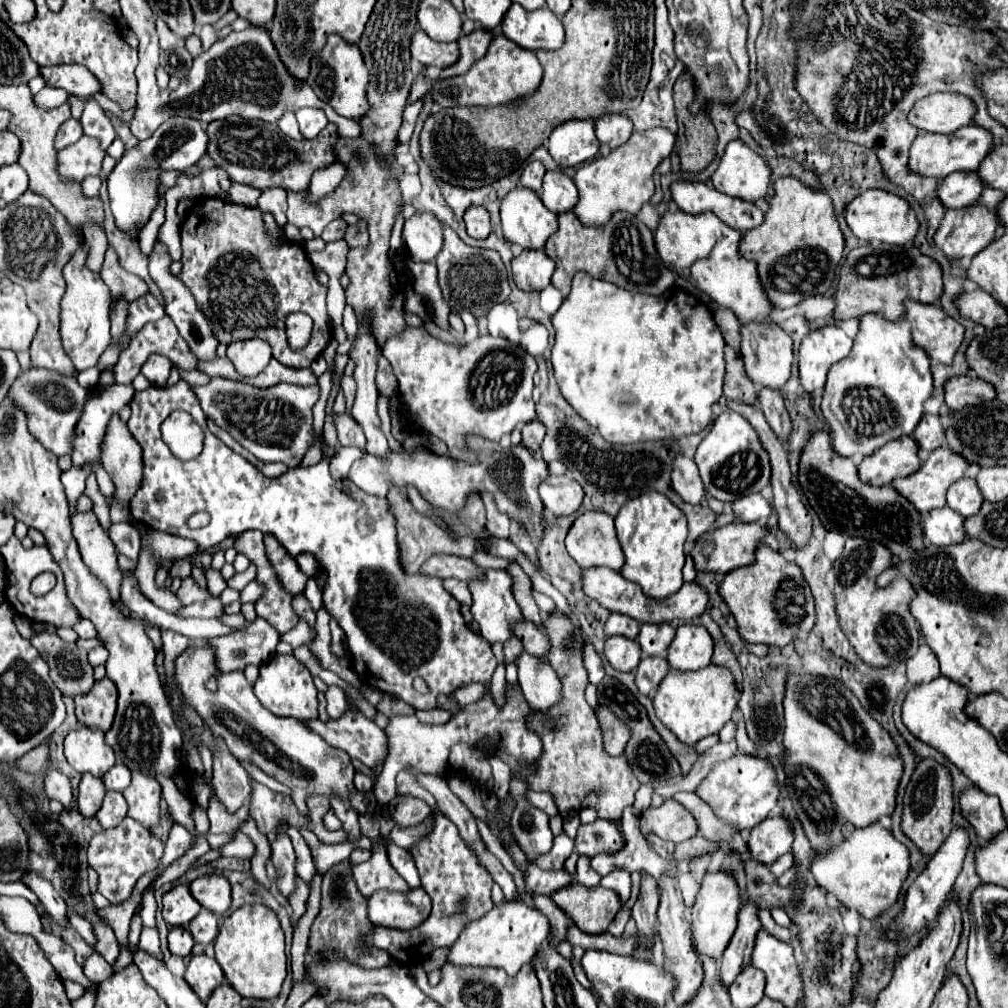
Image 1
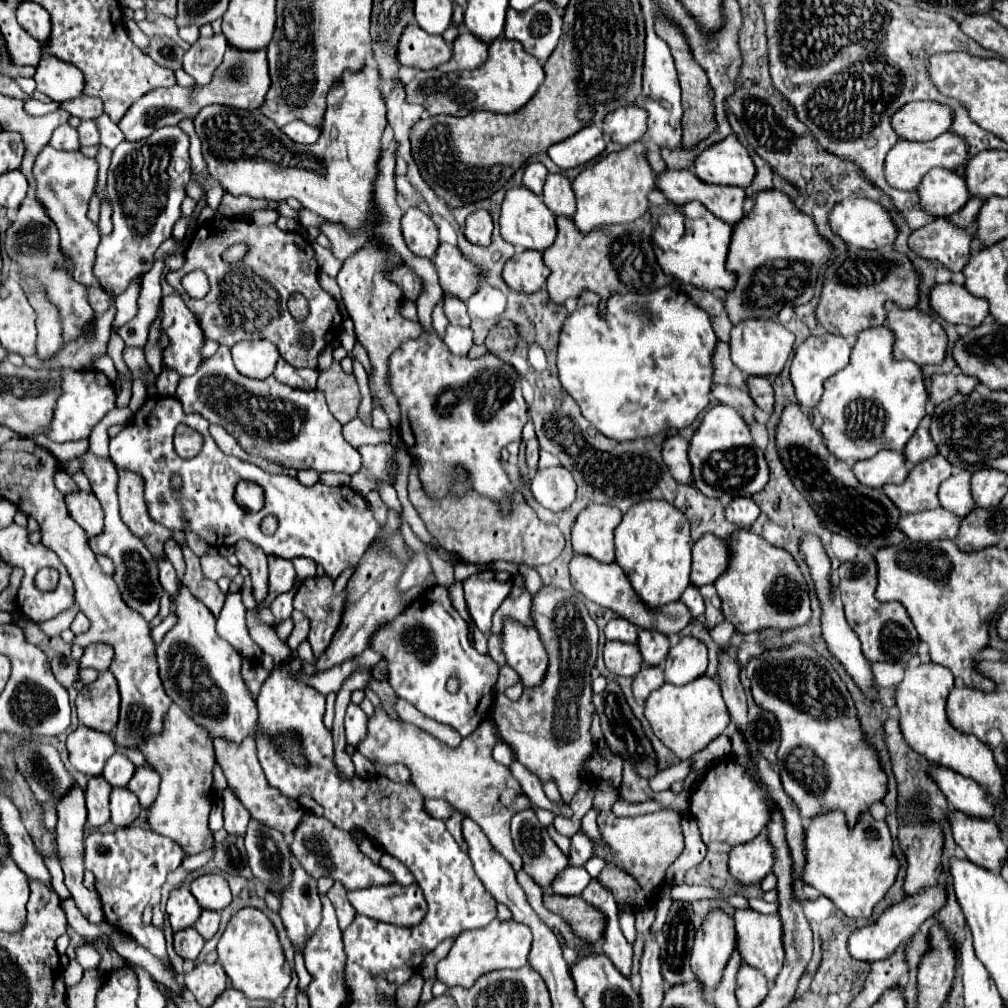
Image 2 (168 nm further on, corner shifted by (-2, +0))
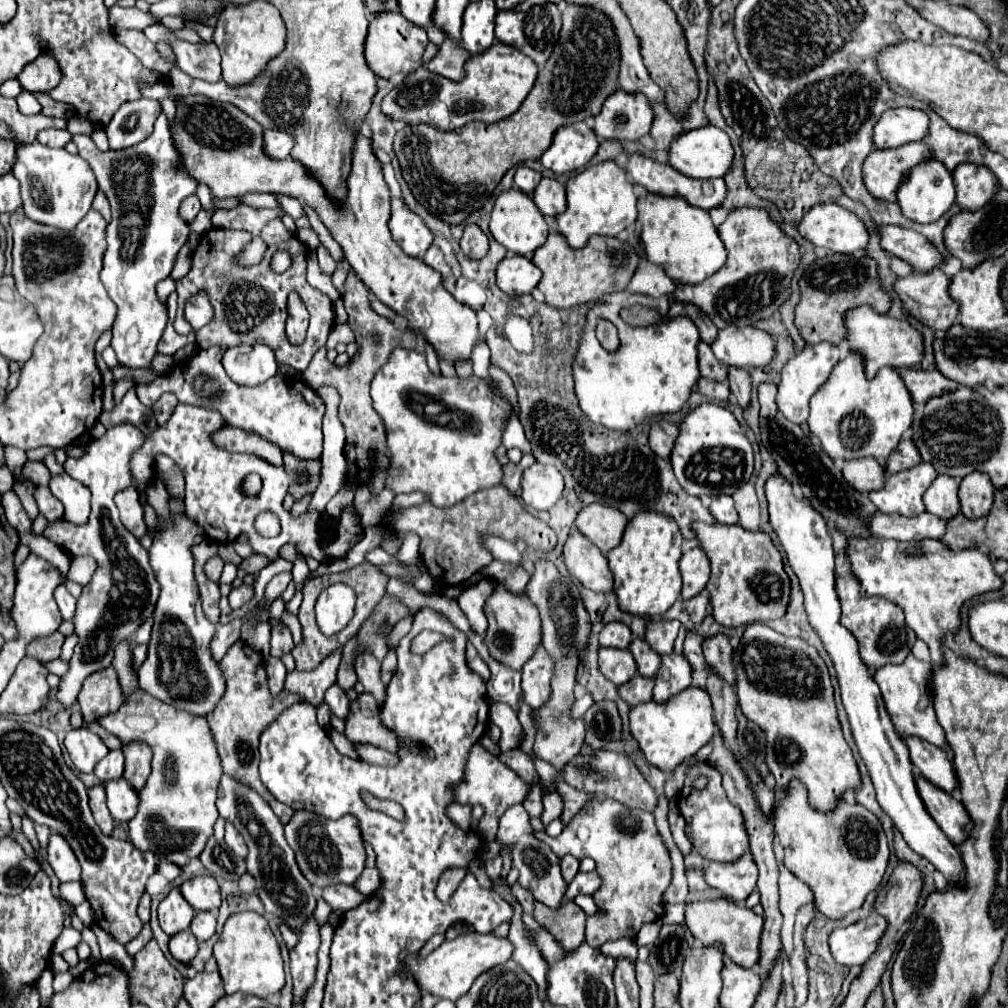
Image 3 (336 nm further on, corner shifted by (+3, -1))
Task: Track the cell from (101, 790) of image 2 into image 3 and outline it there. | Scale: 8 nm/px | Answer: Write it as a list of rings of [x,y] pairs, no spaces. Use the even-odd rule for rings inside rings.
[[[98,784],[94,788],[88,790],[88,796],[90,796],[90,810],[94,814],[94,820],[96,824],[100,826],[100,830],[104,834],[110,834],[112,828],[114,828],[114,820],[108,812],[108,806],[106,806],[106,792],[104,792],[104,786]]]

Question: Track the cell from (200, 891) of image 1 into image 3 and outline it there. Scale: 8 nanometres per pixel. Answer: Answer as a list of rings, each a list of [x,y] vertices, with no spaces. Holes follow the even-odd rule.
[[[212,876],[190,878],[180,886],[180,890],[196,912],[200,910],[214,912],[220,908],[220,886]]]

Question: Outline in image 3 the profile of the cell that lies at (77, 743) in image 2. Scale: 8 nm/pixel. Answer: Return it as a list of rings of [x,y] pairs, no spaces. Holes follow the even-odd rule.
[[[86,726],[70,730],[64,738],[64,746],[70,754],[72,764],[80,770],[80,772],[92,772],[94,766],[106,756],[108,748],[106,744],[92,734]]]

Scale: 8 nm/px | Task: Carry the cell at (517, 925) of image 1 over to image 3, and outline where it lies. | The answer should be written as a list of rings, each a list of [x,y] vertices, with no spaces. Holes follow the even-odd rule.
[[[494,932],[490,934],[464,934],[454,940],[444,940],[430,956],[420,960],[418,956],[410,958],[410,972],[414,974],[414,980],[420,984],[420,988],[428,990],[434,996],[458,1000],[464,996],[472,982],[486,970],[500,966],[512,958],[514,946],[508,938],[498,938]]]

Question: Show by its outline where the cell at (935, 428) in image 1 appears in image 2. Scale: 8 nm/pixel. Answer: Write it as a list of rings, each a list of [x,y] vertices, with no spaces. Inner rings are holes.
[[[919,427],[913,433],[913,437],[909,439],[909,443],[905,445],[903,455],[905,455],[905,459],[907,459],[909,465],[915,465],[919,461],[925,461],[925,459],[937,455],[937,447],[931,441],[931,435],[929,435],[929,431],[925,427]]]

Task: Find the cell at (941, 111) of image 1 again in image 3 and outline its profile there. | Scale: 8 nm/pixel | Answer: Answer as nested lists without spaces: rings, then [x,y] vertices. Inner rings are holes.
[[[892,108],[882,114],[874,126],[876,148],[898,148],[902,144],[924,140],[930,130],[930,118],[924,110]]]

